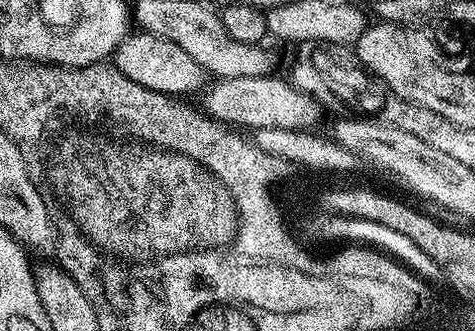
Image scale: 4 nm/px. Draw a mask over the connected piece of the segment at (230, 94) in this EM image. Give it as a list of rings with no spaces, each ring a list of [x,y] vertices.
[[[266,76],[252,78],[223,78],[214,81],[213,87],[205,94],[204,113],[210,118],[218,118],[234,128],[250,126],[253,132],[263,128],[287,128],[288,130],[308,130],[316,127],[319,104],[309,94],[297,89],[292,81]]]

